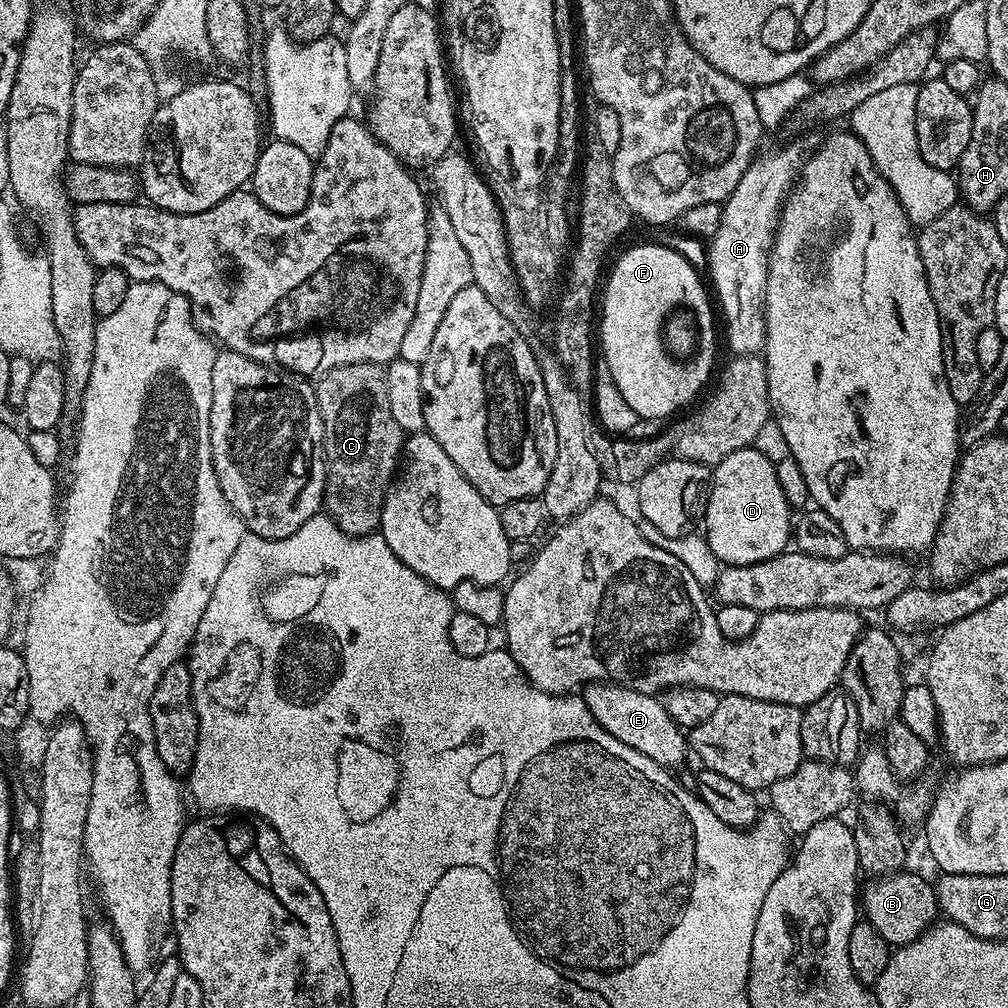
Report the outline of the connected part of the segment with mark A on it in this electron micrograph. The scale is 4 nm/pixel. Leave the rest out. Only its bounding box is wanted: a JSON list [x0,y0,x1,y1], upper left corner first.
[706,144,806,357]

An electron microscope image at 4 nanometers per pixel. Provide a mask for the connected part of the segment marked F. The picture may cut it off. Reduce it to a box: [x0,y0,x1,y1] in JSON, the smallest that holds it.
[598,242,718,421]

